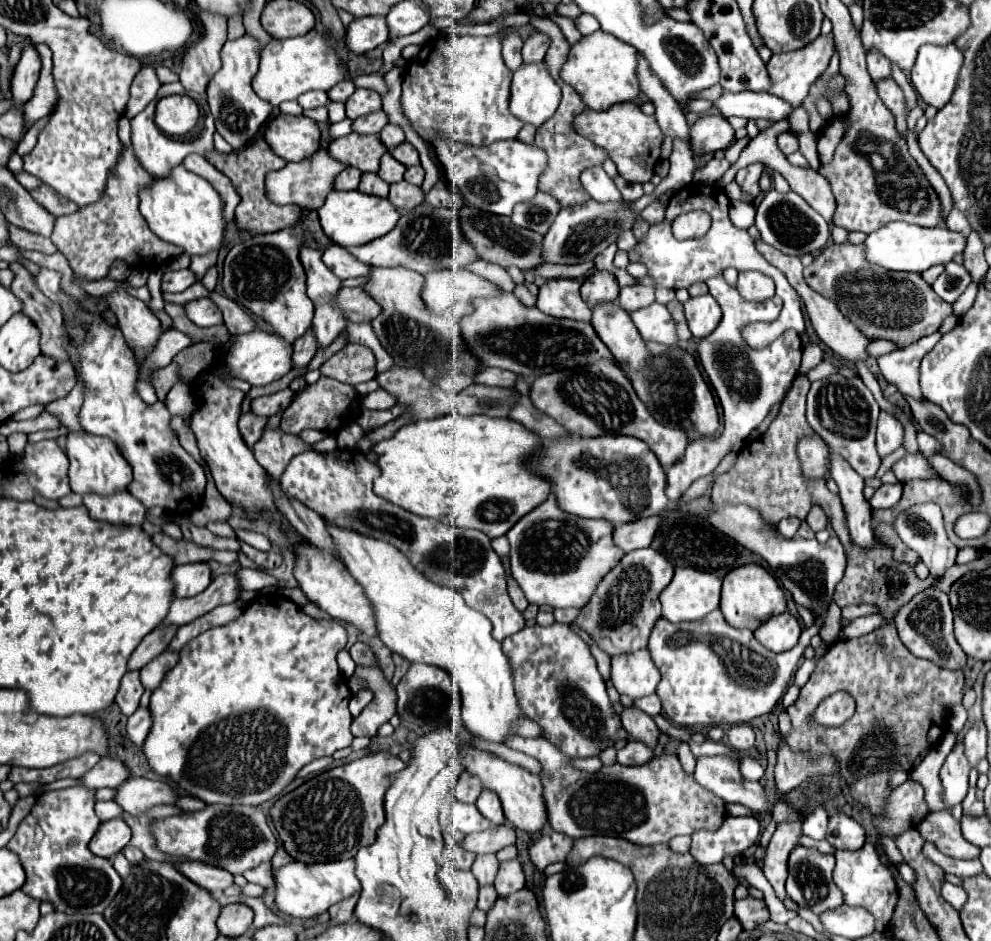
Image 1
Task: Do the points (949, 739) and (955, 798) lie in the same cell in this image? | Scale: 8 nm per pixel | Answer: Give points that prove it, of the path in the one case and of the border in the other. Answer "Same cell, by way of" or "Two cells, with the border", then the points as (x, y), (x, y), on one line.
Two cells, with the border (945, 810), (942, 799), (943, 787), (939, 774), (944, 761), (946, 761), (946, 757), (952, 752), (957, 742)

